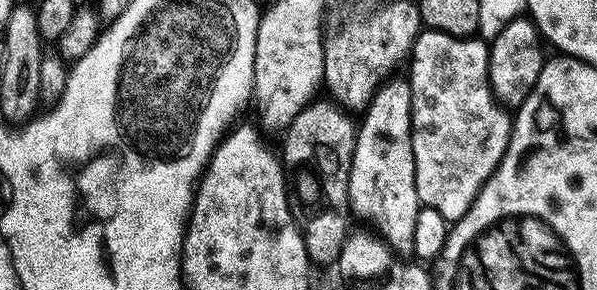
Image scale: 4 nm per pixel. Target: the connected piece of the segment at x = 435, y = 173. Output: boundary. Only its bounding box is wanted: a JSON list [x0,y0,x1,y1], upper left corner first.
[406,28,513,223]

